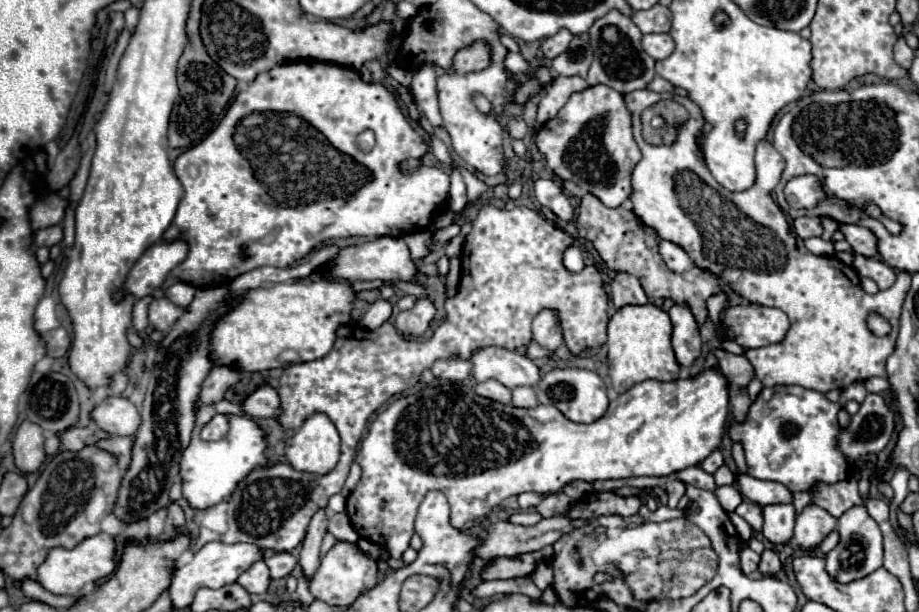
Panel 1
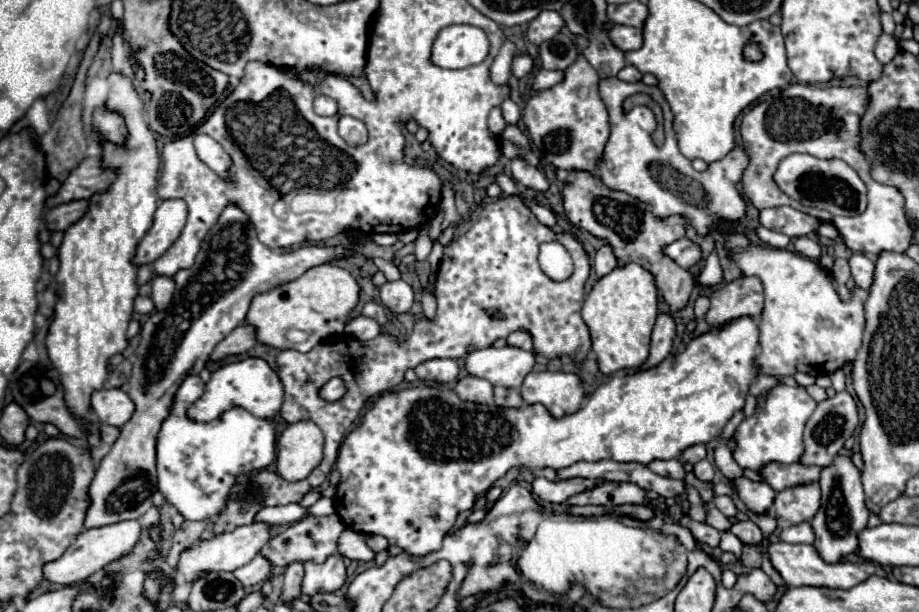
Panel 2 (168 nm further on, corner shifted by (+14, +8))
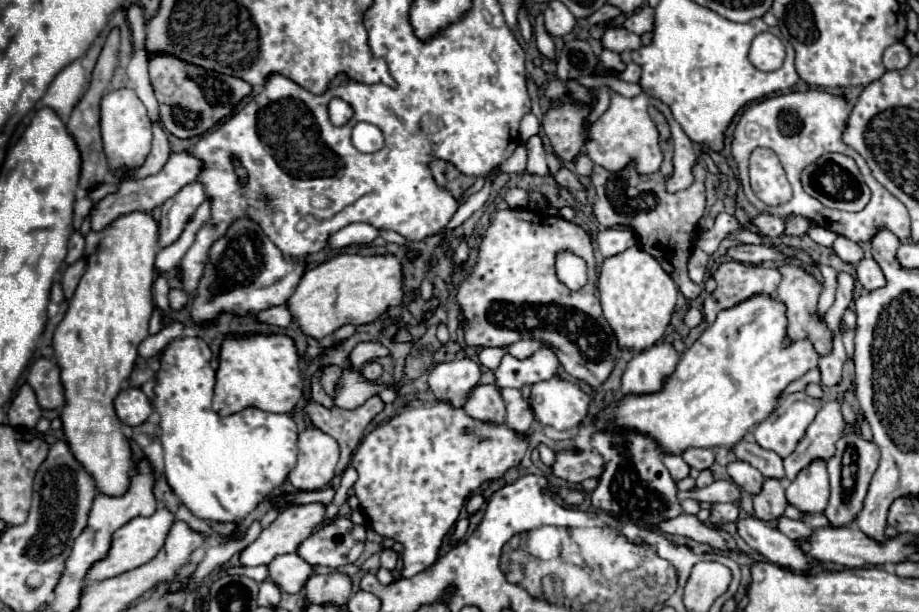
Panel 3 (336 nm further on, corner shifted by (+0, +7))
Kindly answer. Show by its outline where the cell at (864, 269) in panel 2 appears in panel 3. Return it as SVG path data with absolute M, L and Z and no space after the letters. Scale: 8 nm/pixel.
M862 258L858 264L856 264L856 276L858 276L858 282L868 290L878 290L882 286L886 286L886 278L878 266L878 262L874 258Z

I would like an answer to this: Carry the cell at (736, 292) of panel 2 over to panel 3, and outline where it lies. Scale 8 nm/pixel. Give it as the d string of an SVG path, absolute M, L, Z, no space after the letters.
M722 262L714 272L716 290L704 300L704 322L712 324L720 310L732 308L734 304L754 296L772 294L780 284L780 272L776 268L744 266L742 262Z

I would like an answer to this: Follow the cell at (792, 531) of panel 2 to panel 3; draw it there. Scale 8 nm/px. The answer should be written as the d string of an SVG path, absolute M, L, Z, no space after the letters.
M780 516L778 518L778 530L782 534L786 534L788 538L792 538L792 540L806 538L812 532L812 528L806 526L802 520L792 520L792 518L786 518L786 516Z

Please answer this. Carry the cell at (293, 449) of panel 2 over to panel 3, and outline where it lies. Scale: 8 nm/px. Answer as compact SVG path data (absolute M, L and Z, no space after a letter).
M306 428L298 436L298 464L288 474L296 490L322 490L334 478L338 442L318 428Z

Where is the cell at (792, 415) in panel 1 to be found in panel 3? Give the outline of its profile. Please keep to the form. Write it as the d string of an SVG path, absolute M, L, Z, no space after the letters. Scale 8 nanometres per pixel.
M806 392L788 394L778 402L776 410L754 428L752 436L762 448L776 452L780 458L786 458L794 452L820 406L822 400L810 398Z

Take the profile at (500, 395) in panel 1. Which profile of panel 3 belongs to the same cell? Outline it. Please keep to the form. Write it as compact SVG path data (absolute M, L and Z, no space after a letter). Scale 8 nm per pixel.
M476 386L466 404L464 404L466 414L472 418L478 418L480 422L494 422L494 424L504 424L506 420L506 410L504 410L504 400L496 386Z

